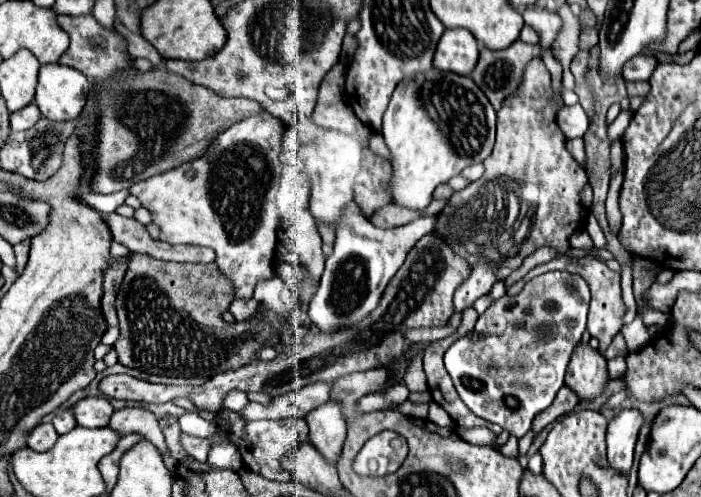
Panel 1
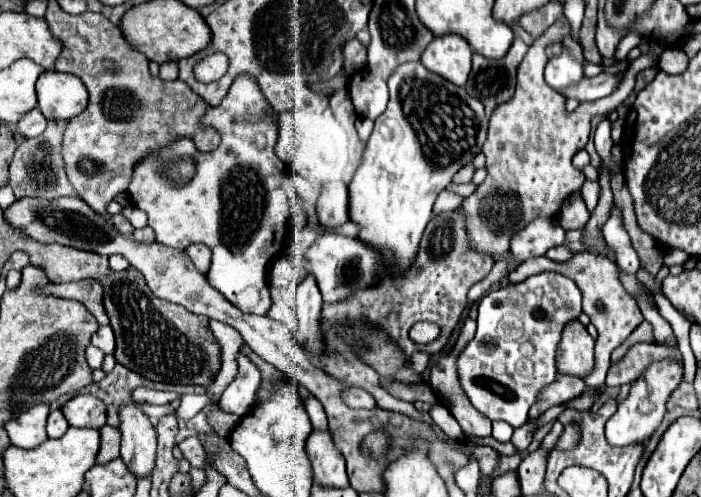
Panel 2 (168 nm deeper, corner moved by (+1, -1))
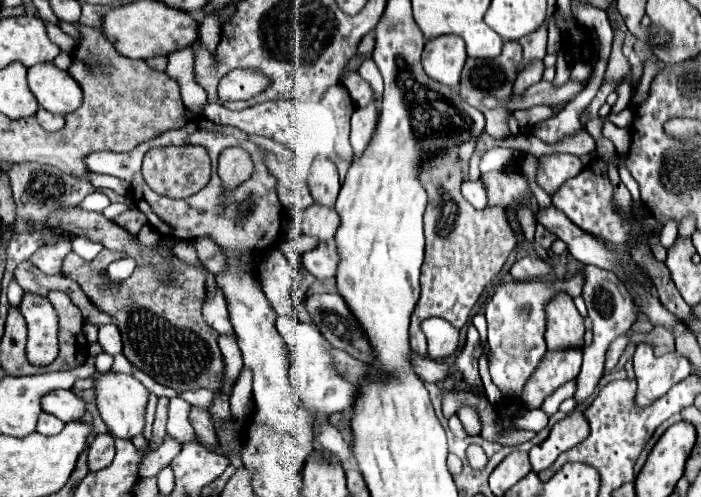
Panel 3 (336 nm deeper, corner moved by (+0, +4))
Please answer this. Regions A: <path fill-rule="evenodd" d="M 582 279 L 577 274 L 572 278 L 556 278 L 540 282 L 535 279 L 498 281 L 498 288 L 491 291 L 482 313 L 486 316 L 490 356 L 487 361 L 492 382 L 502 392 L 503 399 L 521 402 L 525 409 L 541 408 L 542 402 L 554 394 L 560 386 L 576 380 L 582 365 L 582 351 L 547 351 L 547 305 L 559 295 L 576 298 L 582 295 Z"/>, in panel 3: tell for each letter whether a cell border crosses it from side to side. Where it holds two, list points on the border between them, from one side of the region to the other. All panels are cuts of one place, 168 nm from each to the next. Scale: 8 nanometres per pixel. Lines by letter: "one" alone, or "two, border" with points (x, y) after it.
A: two, border (546, 350), (538, 366), (523, 386), (520, 401)

